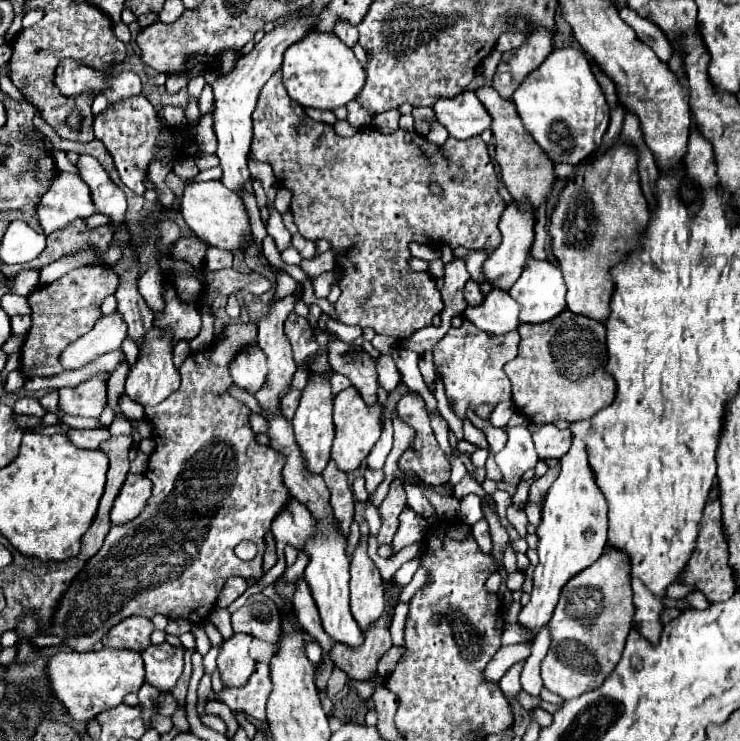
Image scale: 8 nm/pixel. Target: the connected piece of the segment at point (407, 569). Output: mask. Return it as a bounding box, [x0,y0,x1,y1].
[394,553,422,588]

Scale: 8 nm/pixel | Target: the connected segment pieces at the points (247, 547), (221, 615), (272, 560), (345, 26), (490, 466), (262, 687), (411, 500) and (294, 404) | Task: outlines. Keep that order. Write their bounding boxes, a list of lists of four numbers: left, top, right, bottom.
[[236,542,257,561],[212,608,234,640],[262,536,276,572],[334,22,358,48],[486,456,503,482],[218,664,272,720],[404,482,435,519],[280,390,300,418]]

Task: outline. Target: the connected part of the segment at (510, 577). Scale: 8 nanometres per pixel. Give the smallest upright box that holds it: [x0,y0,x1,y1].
[506,571,524,591]

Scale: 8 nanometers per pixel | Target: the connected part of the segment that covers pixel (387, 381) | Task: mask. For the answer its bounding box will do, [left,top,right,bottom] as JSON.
[376,354,400,392]

